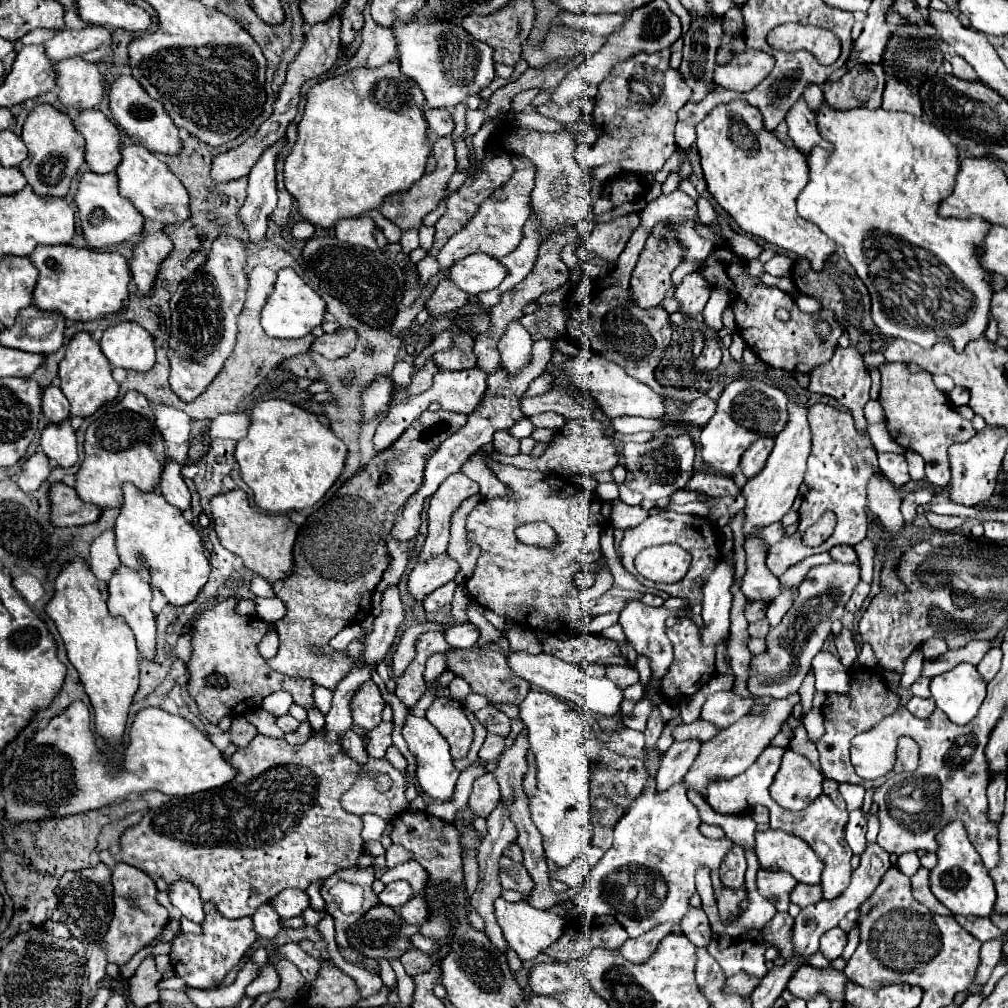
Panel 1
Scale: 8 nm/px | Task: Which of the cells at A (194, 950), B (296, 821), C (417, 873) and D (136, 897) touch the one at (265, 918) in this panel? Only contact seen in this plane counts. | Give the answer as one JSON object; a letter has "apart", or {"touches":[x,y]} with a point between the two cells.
{"A":{"touches":[254,927]},"B":{"touches":[259,906]},"C":"apart","D":"apart"}

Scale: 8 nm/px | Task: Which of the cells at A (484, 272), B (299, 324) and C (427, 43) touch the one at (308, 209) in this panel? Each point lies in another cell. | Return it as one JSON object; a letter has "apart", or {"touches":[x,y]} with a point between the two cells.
{"A":"apart","B":"apart","C":{"touches":[413,80]}}

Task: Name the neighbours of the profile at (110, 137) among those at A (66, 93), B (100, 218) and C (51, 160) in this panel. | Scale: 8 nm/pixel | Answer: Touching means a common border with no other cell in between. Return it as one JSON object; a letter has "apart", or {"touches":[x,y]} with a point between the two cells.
{"A":{"touches":[85,109]},"B":{"touches":[101,173]},"C":{"touches":[82,135]}}

